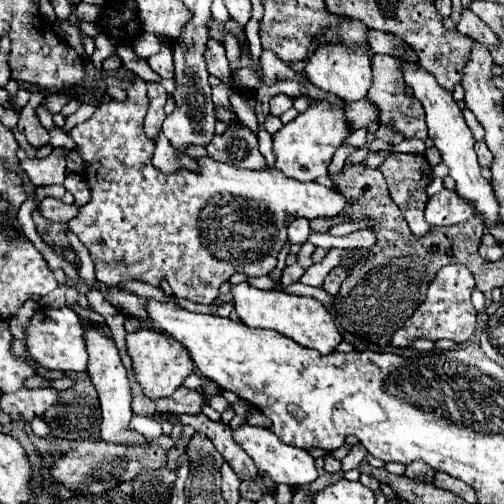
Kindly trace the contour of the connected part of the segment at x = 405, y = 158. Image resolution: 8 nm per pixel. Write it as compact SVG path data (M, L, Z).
M391 154L389 158L385 158L379 164L379 170L387 178L389 194L393 198L393 202L401 208L401 212L405 212L405 220L409 222L411 232L415 236L425 236L429 232L429 224L423 218L423 210L425 210L425 204L427 204L425 188L433 180L431 164L427 162L427 158L421 156L421 154Z

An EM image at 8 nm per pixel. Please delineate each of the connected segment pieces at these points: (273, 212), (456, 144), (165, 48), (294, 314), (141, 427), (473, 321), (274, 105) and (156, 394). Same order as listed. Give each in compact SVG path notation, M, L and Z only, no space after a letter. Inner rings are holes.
M135 76L133 86L123 102L111 100L97 106L93 118L75 126L71 138L75 138L77 152L85 162L85 180L91 190L91 200L81 206L79 214L67 222L69 230L83 242L95 262L95 274L99 282L117 286L125 280L139 280L151 286L159 286L161 280L173 288L175 298L187 298L197 304L211 304L219 292L221 282L229 280L235 272L247 276L267 276L277 266L277 254L287 242L287 224L293 218L333 218L345 206L347 200L333 188L325 188L315 182L297 182L285 178L277 168L243 170L231 164L215 162L213 158L201 158L201 174L189 170L177 170L163 174L151 164L155 142L145 136L143 116L149 108L145 82Z
M391 34L393 40L395 40L395 46L397 46L397 52L395 52L395 58L401 60L401 72L403 72L403 80L405 84L413 90L413 96L421 102L421 106L425 108L425 114L427 114L427 128L429 128L429 138L433 138L435 146L439 148L441 156L443 156L443 162L449 166L449 176L455 180L457 184L457 194L471 202L471 206L475 208L475 212L481 214L483 220L489 220L489 222L495 222L499 224L499 206L497 206L497 200L495 200L495 194L493 194L493 188L491 184L481 176L481 168L477 164L477 154L473 150L473 144L475 144L475 138L473 138L473 132L469 130L469 126L465 124L465 118L463 118L463 112L459 108L459 104L453 100L451 92L447 92L445 88L441 88L437 84L437 80L419 64L415 62L409 62L407 56L405 56L405 48L409 44L405 44L403 38Z
M161 38L161 52L151 56L149 66L153 72L157 72L161 78L173 78L175 68L173 68L173 52L169 48L169 42L165 38Z
M247 282L231 286L233 306L243 324L249 328L269 328L275 330L305 348L315 348L321 354L329 354L341 342L341 334L329 314L329 310L315 298L295 296L283 290L259 290Z
M133 416L129 426L133 426L133 430L137 430L139 434L143 434L147 440L155 440L161 436L161 424L151 420L151 418L145 418L145 416Z
M447 264L443 266L435 280L427 288L427 298L415 310L415 314L405 322L397 334L393 334L391 346L393 348L411 348L415 340L455 340L467 342L477 330L477 310L471 304L471 292L475 290L475 280L471 272L461 264Z
M277 94L271 98L271 114L273 116L281 116L283 112L287 112L293 106L293 98L285 96L285 94Z
M141 328L133 334L127 334L125 344L127 344L127 354L131 358L131 364L133 364L135 380L143 388L143 394L149 400L169 398L195 368L189 356L189 350L181 342L161 332L155 332L151 328Z

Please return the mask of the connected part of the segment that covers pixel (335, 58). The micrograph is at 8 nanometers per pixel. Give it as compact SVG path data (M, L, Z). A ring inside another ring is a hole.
M333 42L333 46L321 46L321 50L315 50L305 66L305 72L313 86L339 96L347 104L365 98L373 80L371 54L365 54L365 50L349 50L349 46L341 46L341 42Z

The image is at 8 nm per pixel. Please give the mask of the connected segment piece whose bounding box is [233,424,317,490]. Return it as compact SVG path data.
M249 424L239 426L237 430L233 430L233 438L235 442L253 458L257 470L265 470L275 484L287 484L293 490L311 484L317 478L317 468L315 468L315 458L309 454L309 450L303 448L295 448L295 446L287 446L283 444L271 430L267 428L255 428Z

